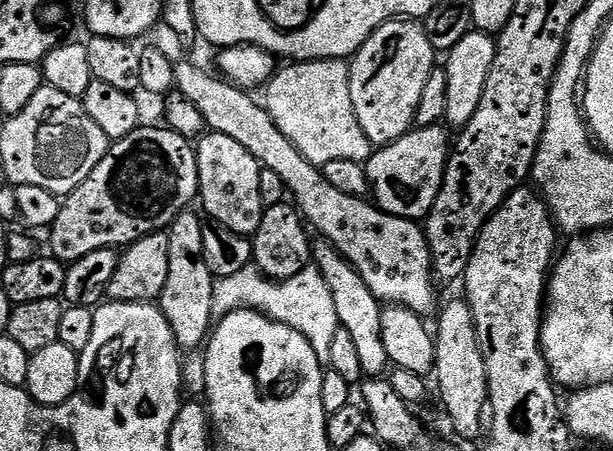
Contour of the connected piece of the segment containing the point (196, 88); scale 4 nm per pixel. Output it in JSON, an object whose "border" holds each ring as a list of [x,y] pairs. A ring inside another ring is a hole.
{"border":[[[178,61],[174,68],[176,93],[187,96],[187,100],[203,112],[205,125],[212,133],[231,136],[231,140],[243,144],[264,169],[276,172],[285,181],[286,191],[306,223],[313,225],[314,222],[326,234],[322,235],[356,268],[359,276],[363,276],[363,284],[367,284],[382,303],[406,306],[422,316],[436,315],[438,283],[424,229],[416,222],[385,213],[372,201],[347,196],[347,192],[339,192],[339,188],[327,184],[324,173],[311,165],[299,148],[279,132],[279,124],[271,120],[269,111],[249,95],[252,93],[248,89],[213,74],[193,62]]]}

